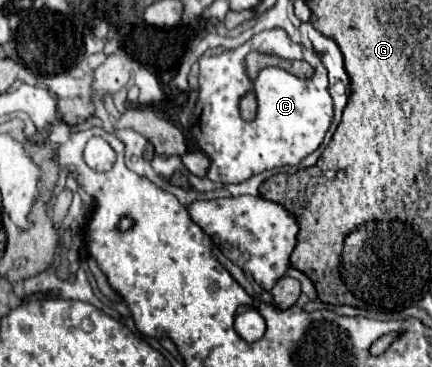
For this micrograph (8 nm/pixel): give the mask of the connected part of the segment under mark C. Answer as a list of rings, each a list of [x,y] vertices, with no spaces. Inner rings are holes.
[[[282,29],[262,31],[246,45],[224,51],[214,57],[200,57],[200,95],[198,95],[198,121],[191,134],[199,149],[210,157],[208,179],[228,185],[242,183],[262,171],[298,165],[306,155],[316,151],[332,123],[332,99],[328,93],[328,77],[322,61],[314,51],[292,43]],[[244,49],[254,49],[264,55],[276,55],[290,61],[306,61],[314,67],[312,77],[302,79],[280,67],[264,67],[254,81],[258,97],[258,115],[254,121],[244,121],[238,113],[238,99],[242,87],[234,87],[234,69],[242,69]]]

